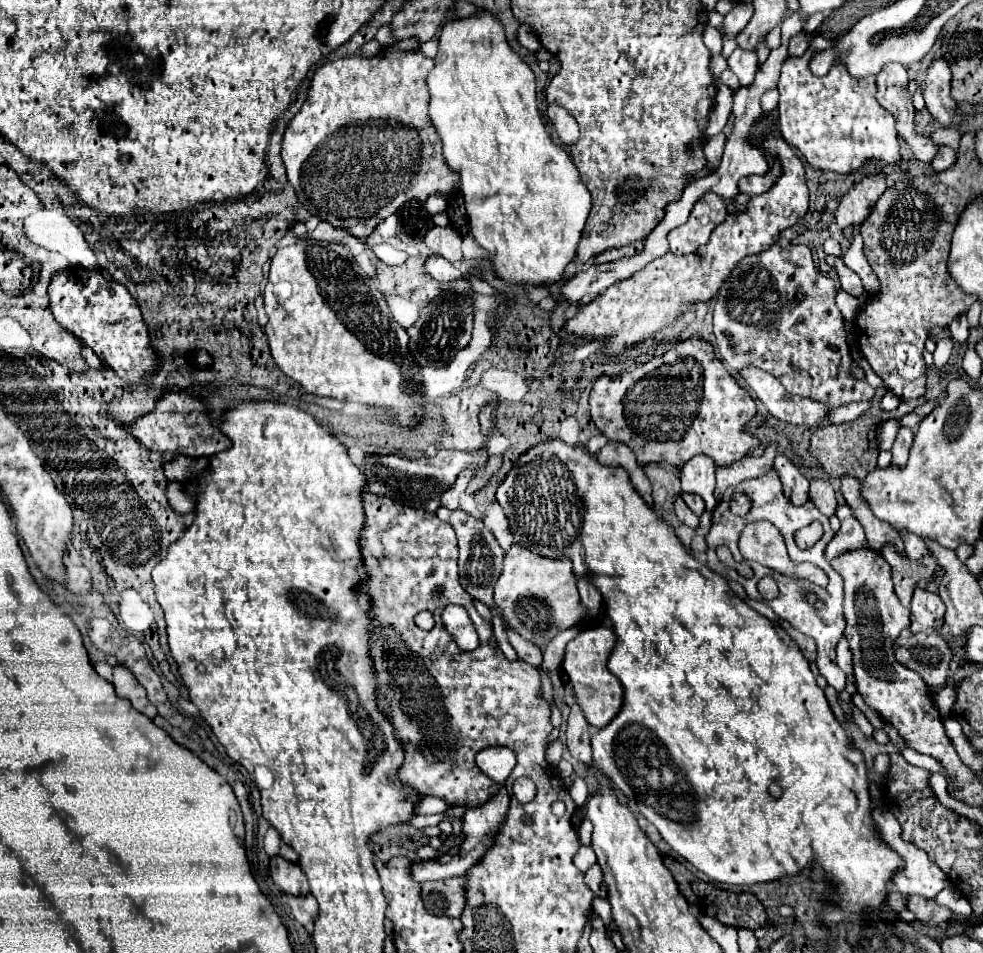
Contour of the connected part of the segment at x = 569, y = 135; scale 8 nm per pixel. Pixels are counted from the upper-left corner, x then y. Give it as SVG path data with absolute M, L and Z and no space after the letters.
M548 104L548 116L560 136L560 142L570 148L578 140L578 122L574 120L574 116L570 116L570 112L566 112L566 108L558 104Z

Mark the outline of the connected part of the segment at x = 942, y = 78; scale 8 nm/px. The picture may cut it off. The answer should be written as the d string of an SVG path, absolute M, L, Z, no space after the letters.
M936 60L930 64L924 82L926 108L934 120L944 126L960 126L964 122L958 104L950 96L950 68L946 60Z

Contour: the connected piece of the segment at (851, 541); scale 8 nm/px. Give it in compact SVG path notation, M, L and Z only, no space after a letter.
M840 504L836 510L836 516L842 526L840 526L840 532L826 546L826 560L828 562L846 550L864 548L864 528L858 522L858 518L854 516L852 508L848 504Z

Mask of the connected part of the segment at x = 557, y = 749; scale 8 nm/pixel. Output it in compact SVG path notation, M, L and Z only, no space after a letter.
M556 740L556 742L552 742L552 744L548 746L548 750L546 750L546 760L548 760L550 764L558 764L560 758L562 758L562 744L560 744L560 740Z

